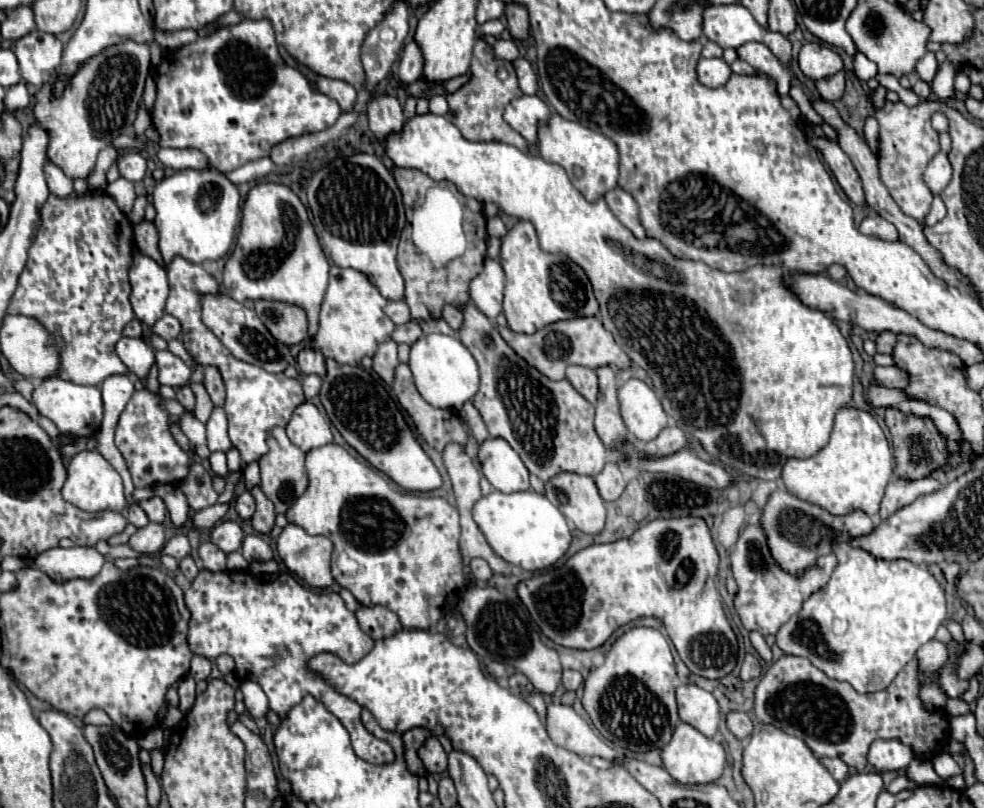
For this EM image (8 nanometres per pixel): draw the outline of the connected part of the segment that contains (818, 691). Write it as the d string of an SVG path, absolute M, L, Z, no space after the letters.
M781 656L755 690L755 716L761 724L775 724L793 734L815 752L815 756L839 756L845 764L863 772L867 768L867 752L875 740L899 740L907 744L921 760L931 760L945 750L949 742L949 716L945 710L929 710L919 698L921 668L911 660L897 678L881 692L857 694L847 682L831 680L807 658Z

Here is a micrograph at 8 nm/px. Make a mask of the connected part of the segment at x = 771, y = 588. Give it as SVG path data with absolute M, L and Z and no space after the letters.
M759 524L755 526L747 526L737 544L729 550L731 554L731 568L733 568L733 578L739 586L739 592L735 596L735 610L743 622L743 626L747 630L757 630L761 632L763 636L767 634L777 634L777 630L793 616L801 610L803 602L819 588L823 588L835 566L837 566L837 556L835 554L829 554L829 556L821 556L817 560L817 564L803 574L803 578L795 578L787 572L783 572L771 552L769 552L769 546L767 546L767 540L765 540L765 534L761 530Z

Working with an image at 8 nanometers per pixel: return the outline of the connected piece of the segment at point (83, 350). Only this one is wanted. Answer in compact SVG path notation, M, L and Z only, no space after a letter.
M89 190L83 196L71 192L67 198L55 198L49 194L43 204L41 226L29 248L27 264L19 276L17 290L7 312L31 316L51 330L51 336L59 342L59 378L67 378L75 384L99 386L113 374L131 374L115 354L115 342L121 338L123 326L135 318L129 302L129 266L133 258L133 244L133 224L107 192L91 194Z

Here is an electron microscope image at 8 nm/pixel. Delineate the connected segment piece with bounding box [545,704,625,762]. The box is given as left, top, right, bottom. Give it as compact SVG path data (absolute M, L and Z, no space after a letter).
M563 704L547 706L545 720L549 738L579 756L601 756L609 762L623 762L625 754L621 750L613 750L591 730L591 726L571 708Z

